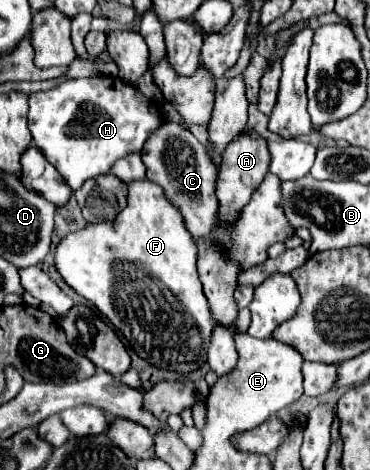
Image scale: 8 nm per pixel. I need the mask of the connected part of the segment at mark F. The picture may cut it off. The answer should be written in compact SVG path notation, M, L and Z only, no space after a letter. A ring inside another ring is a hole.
M148 179L144 181L136 181L136 183L128 184L128 207L118 213L118 217L110 223L88 223L82 231L76 231L76 233L68 233L56 247L56 269L58 273L62 275L62 279L72 285L72 289L76 289L82 297L86 297L88 301L92 301L110 321L114 327L118 327L118 331L128 339L128 343L132 345L132 349L136 351L138 357L142 357L144 361L148 361L150 365L158 367L158 369L168 369L168 371L174 371L178 375L188 375L192 371L198 371L206 361L208 361L208 343L212 339L212 329L214 329L214 321L210 317L210 309L208 309L208 301L202 293L202 285L200 285L200 279L198 279L198 271L196 271L196 243L192 239L192 235L188 233L188 229L184 227L184 221L182 221L182 215L178 209L174 209L174 205L164 197L162 189L154 183L150 183ZM124 263L132 263L136 267L134 271L134 283L132 279L128 279L128 275L122 273L120 265Z

